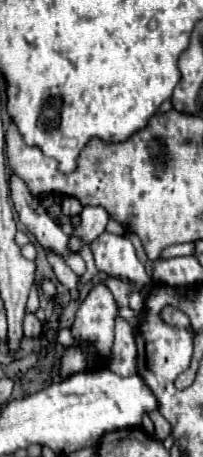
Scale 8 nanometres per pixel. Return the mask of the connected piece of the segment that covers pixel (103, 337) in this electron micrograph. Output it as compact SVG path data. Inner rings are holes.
M98 283L80 303L72 333L80 339L92 341L98 351L98 359L104 361L110 353L114 339L114 319L116 319L114 297L106 285Z

